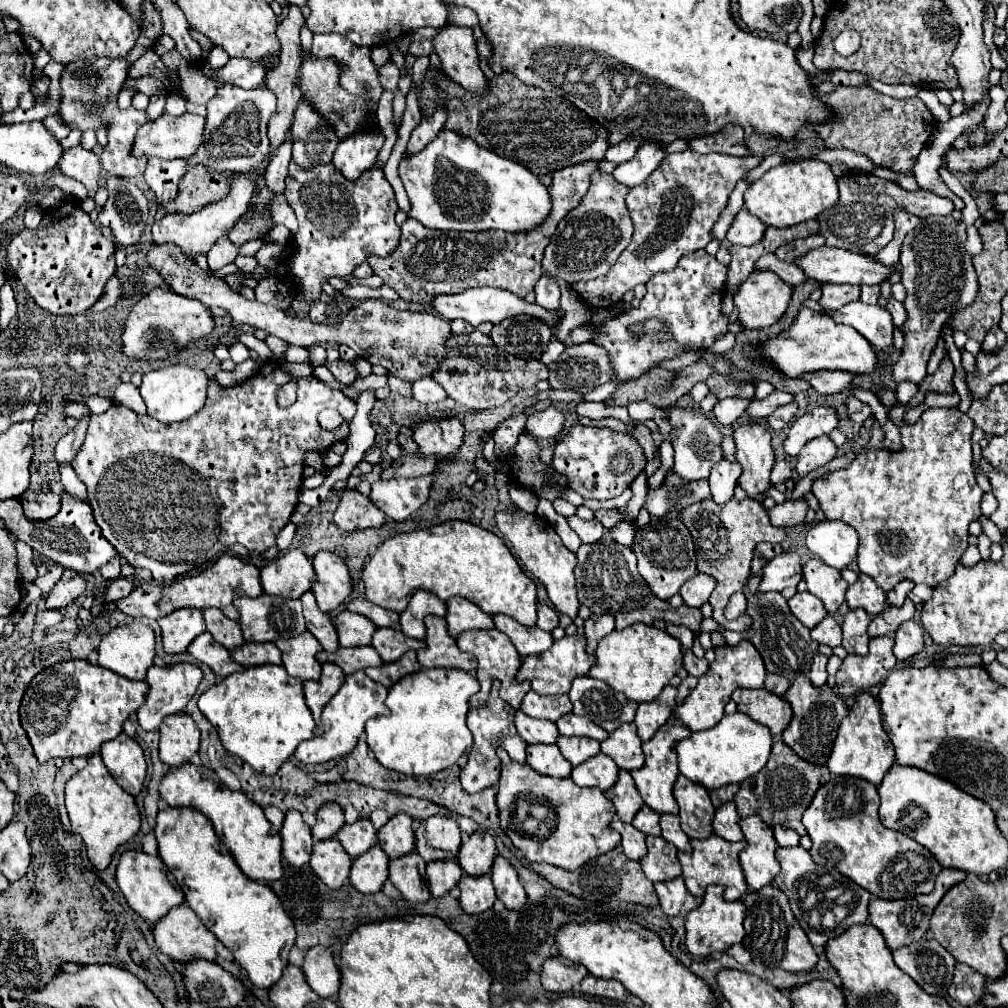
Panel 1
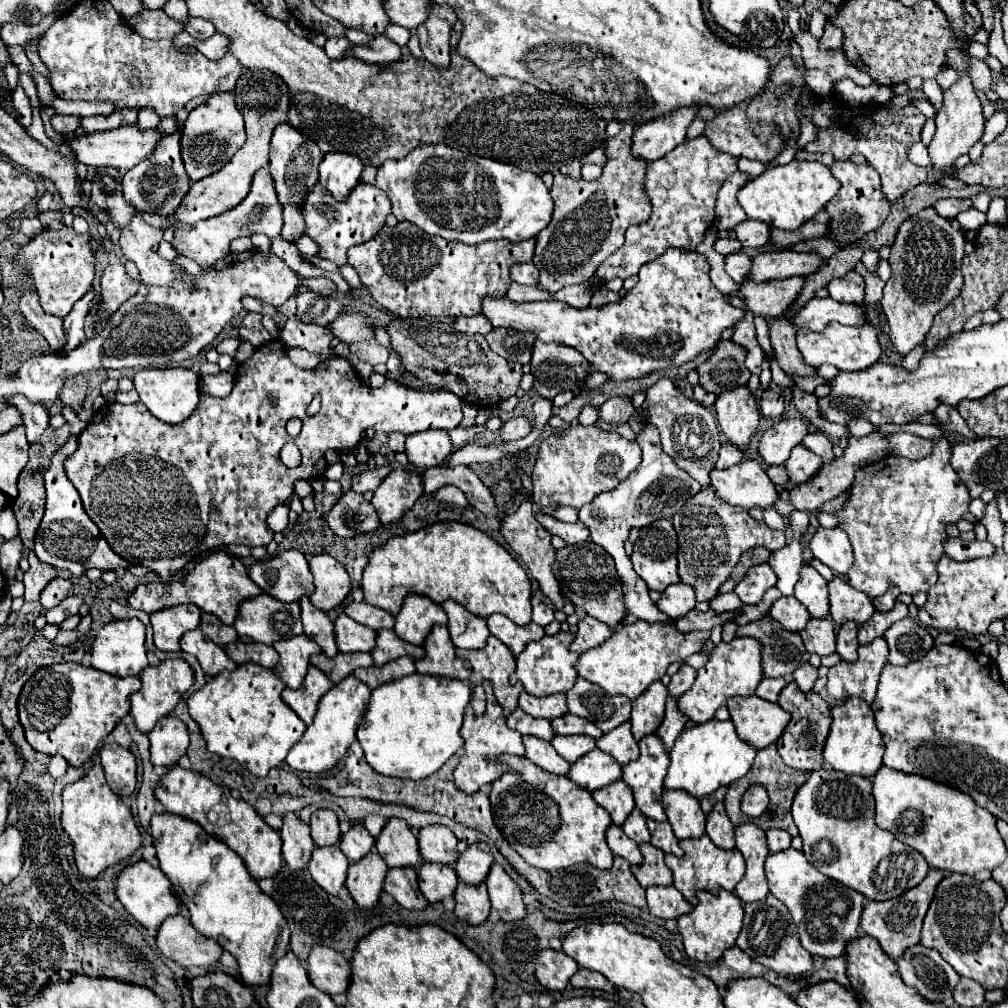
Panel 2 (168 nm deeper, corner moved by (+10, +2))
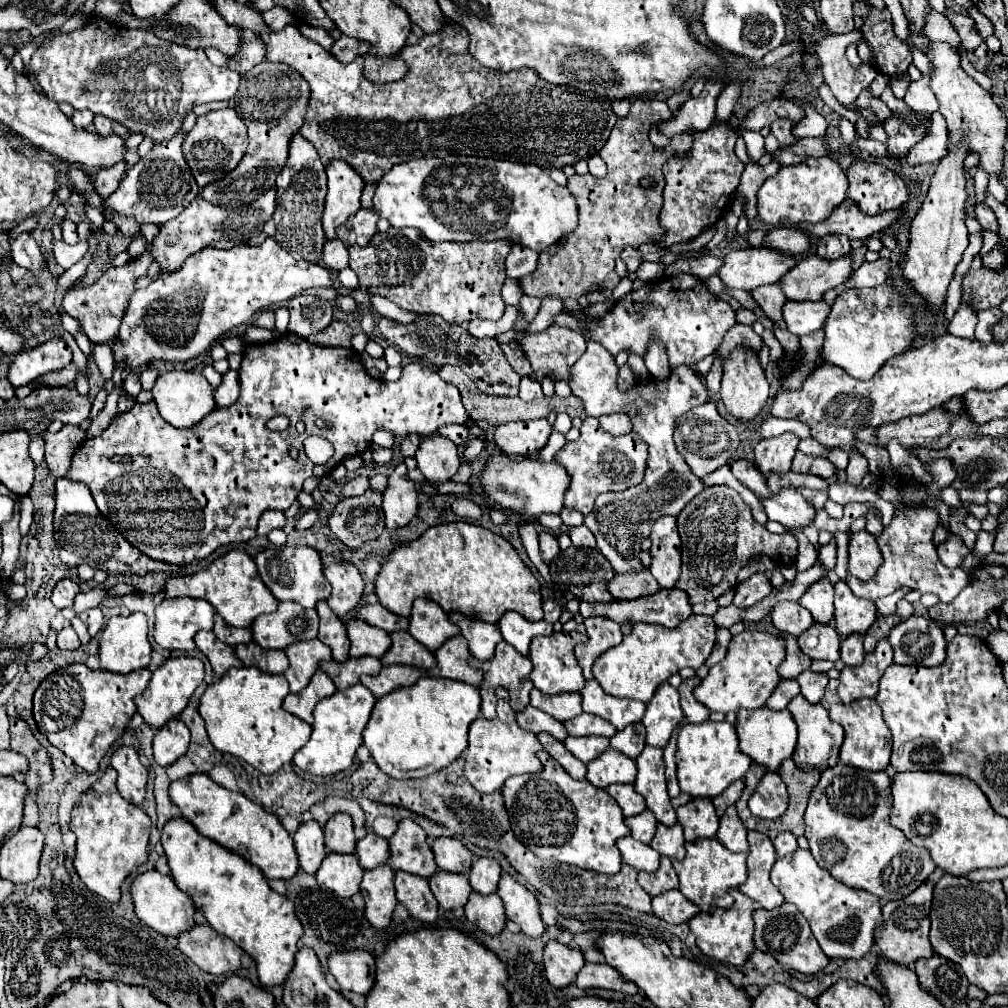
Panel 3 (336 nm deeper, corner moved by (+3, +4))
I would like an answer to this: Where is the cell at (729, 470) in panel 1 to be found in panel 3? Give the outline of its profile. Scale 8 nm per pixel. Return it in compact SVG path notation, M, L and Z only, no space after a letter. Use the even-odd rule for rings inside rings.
M782 488L774 498L762 500L762 506L770 520L776 520L788 528L802 528L812 522L816 510L794 488Z

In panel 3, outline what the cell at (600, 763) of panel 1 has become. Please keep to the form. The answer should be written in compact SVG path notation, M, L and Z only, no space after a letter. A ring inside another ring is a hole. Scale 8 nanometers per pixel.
M608 748L602 756L588 762L586 778L598 788L606 788L616 782L632 784L636 780L636 762L622 752Z

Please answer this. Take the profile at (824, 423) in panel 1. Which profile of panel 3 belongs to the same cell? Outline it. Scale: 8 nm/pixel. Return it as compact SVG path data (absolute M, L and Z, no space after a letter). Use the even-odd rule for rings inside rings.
M792 432L774 436L774 438L762 438L754 448L754 460L762 474L768 472L788 472L792 458L796 454L800 438Z

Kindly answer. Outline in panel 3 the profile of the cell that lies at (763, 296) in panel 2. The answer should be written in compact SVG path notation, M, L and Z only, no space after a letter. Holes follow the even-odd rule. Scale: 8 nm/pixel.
M810 256L800 260L782 280L782 292L790 302L820 300L828 288L842 286L852 274L852 264L848 256L838 260L826 260Z

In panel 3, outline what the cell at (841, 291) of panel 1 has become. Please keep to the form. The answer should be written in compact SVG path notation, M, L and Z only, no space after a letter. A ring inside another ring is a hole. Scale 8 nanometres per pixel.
M878 258L876 262L864 262L858 270L852 272L844 288L864 288L864 286L880 286L888 278L888 260Z

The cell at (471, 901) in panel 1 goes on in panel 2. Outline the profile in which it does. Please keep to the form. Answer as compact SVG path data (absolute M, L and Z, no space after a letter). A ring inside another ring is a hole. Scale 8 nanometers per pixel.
M459 884L455 890L455 914L459 920L465 920L471 926L479 926L487 920L491 902L487 896L487 886L477 884L475 888L467 884Z

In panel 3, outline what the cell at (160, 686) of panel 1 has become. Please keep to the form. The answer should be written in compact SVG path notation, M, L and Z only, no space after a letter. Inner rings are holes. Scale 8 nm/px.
M190 656L170 658L152 674L150 684L144 690L144 694L136 696L136 708L138 708L140 716L146 720L146 724L150 728L158 730L162 724L176 718L186 708L190 696L202 684L202 680L204 680L204 664L200 660L190 658Z

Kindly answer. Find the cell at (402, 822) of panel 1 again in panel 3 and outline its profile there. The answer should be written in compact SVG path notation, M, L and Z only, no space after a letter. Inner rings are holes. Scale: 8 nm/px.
M402 820L388 844L394 870L404 870L422 878L430 878L438 870L434 854L426 842L426 832L416 822Z

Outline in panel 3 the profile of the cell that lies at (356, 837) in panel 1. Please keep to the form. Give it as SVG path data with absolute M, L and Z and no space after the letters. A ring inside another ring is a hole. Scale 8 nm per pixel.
M368 832L364 838L360 838L356 842L354 852L356 852L356 856L358 856L364 870L372 870L372 868L380 866L382 862L386 862L390 858L388 840L374 834L374 832Z

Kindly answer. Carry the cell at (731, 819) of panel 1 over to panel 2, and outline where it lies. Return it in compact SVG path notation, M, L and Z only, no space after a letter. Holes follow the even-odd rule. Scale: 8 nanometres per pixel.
M723 802L715 804L713 812L707 816L707 836L723 850L733 850L735 848L735 836L733 836L735 826L725 814Z

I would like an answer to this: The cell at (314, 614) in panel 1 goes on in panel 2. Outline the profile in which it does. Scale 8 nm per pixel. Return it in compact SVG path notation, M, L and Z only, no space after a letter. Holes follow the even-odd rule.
M303 596L303 600L299 600L299 604L301 604L301 618L303 618L305 634L321 646L325 656L333 658L339 652L337 644L335 644L333 622L329 620L329 616L325 612L317 610L307 596Z

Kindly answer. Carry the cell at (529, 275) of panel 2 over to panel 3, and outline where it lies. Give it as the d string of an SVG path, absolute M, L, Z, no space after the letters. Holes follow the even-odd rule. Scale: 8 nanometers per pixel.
M514 244L508 258L506 258L506 272L510 278L524 278L526 274L532 274L538 264L538 252L526 250L526 246Z

